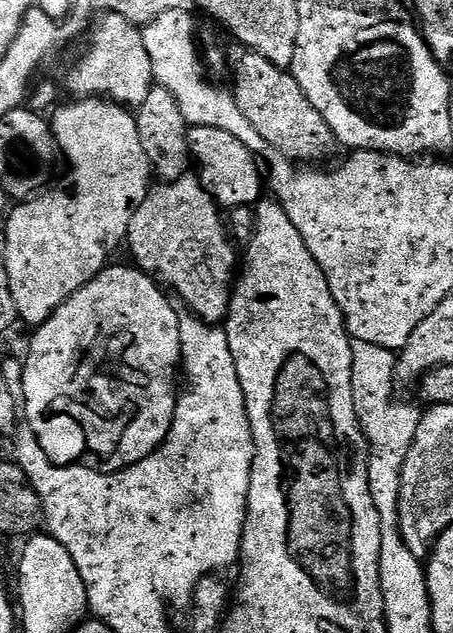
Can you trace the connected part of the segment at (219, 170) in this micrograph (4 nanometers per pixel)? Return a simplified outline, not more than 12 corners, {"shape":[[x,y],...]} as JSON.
{"shape":[[190,127],[201,184],[222,209],[262,199],[262,165],[227,130]]}

